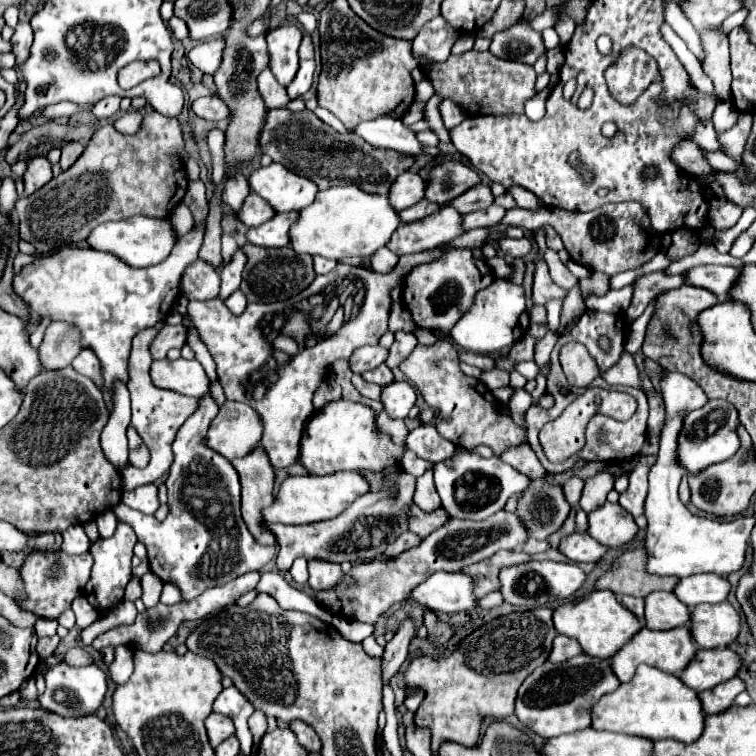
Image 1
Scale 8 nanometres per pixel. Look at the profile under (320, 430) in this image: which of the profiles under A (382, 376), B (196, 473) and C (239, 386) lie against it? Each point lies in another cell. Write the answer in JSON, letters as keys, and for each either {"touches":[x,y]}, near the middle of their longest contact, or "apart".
{"A":"apart","B":"apart","C":{"touches":[301,435]}}

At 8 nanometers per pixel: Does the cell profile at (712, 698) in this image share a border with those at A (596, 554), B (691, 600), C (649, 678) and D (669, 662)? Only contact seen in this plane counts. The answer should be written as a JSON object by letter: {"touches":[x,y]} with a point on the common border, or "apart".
{"A":"apart","B":"apart","C":{"touches":[700,703]},"D":"apart"}

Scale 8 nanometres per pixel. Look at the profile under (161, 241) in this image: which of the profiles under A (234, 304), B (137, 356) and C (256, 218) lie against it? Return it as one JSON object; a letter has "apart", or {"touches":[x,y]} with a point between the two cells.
{"A":"apart","B":"apart","C":"apart"}

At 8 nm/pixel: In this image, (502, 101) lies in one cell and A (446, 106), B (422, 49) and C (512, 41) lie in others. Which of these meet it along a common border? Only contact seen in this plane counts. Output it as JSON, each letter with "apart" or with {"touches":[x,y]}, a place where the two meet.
{"A":{"touches":[457,105]},"B":{"touches":[435,62]},"C":{"touches":[508,59]}}

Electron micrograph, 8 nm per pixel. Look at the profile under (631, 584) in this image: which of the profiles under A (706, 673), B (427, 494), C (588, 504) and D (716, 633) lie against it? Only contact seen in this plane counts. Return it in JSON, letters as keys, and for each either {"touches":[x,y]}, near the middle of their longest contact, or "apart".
{"A":"apart","B":"apart","C":"apart","D":"apart"}

